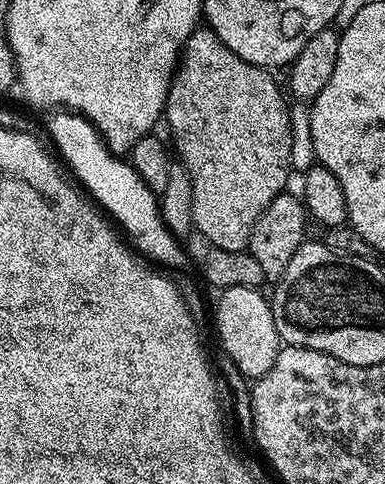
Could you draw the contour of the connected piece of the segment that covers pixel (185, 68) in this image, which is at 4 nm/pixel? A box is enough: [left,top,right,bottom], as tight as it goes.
[165,29,293,251]

